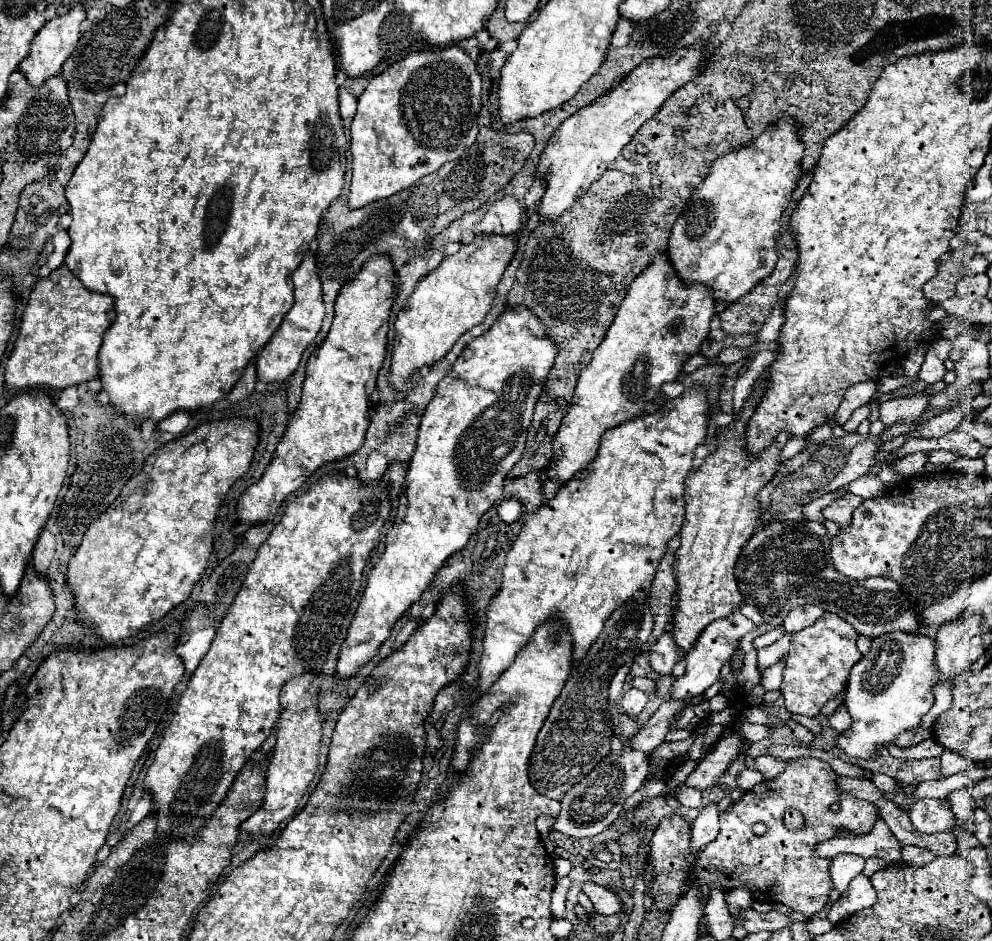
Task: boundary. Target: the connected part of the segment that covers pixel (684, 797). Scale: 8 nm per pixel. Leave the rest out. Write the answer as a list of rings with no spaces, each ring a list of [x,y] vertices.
[[[680,789],[678,801],[686,807],[702,807],[702,799],[698,795],[698,789]]]

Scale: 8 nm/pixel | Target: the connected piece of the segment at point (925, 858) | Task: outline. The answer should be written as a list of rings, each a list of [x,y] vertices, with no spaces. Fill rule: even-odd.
[[[906,845],[906,847],[902,849],[902,859],[904,859],[904,863],[908,863],[908,865],[926,865],[926,863],[930,863],[934,857],[936,857],[936,855],[934,855],[932,851],[928,851],[928,849],[924,849],[924,847],[918,847],[918,845]]]

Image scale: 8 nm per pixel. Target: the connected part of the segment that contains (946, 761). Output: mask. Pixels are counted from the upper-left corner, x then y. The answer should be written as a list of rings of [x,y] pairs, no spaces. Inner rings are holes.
[[[944,749],[944,753],[942,753],[940,759],[942,759],[942,775],[944,777],[960,773],[960,771],[966,771],[972,765],[972,761],[968,761],[966,757],[960,757],[958,753],[952,753],[948,749]]]

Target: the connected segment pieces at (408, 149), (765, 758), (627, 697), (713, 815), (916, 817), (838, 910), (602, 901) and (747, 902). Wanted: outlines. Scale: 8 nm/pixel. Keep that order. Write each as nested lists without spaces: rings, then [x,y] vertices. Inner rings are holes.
[[[458,45],[410,53],[382,75],[372,77],[366,91],[358,97],[358,111],[350,129],[350,209],[388,199],[438,171],[444,163],[458,159],[478,135],[480,91],[480,73]],[[410,127],[420,127],[420,143],[414,139]]]
[[[762,755],[756,759],[756,767],[766,779],[774,779],[776,775],[780,775],[780,771],[784,771],[786,765],[790,765],[790,761],[784,761],[772,755]]]
[[[628,689],[624,695],[622,695],[622,699],[620,699],[620,707],[628,713],[628,715],[638,715],[644,707],[646,707],[646,703],[648,703],[648,695],[644,693],[644,691],[640,691],[640,689]]]
[[[708,805],[700,811],[700,815],[692,823],[690,855],[696,857],[704,845],[716,839],[716,835],[718,835],[718,809],[716,805]]]
[[[920,799],[910,811],[914,829],[920,833],[950,831],[956,819],[950,799]]]
[[[860,873],[858,877],[854,877],[850,881],[848,889],[840,895],[840,899],[836,903],[832,903],[832,907],[828,911],[828,921],[836,925],[860,909],[872,907],[874,903],[876,903],[876,891],[874,891],[870,879],[864,873]]]
[[[584,883],[582,891],[590,897],[590,901],[594,903],[594,907],[602,915],[612,915],[612,913],[622,913],[624,911],[622,899],[618,899],[614,895],[614,891],[608,889],[608,887],[602,887],[598,883]]]
[[[736,887],[736,889],[730,889],[726,891],[726,903],[730,905],[730,909],[734,909],[734,913],[738,909],[746,909],[754,903],[754,897],[752,897],[752,891],[748,887]]]

